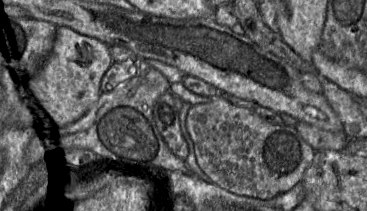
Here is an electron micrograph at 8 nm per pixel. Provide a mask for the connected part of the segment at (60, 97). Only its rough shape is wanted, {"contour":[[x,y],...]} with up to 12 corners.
{"contour":[[57,27],[30,80],[51,129],[85,115],[112,63],[110,46]]}

